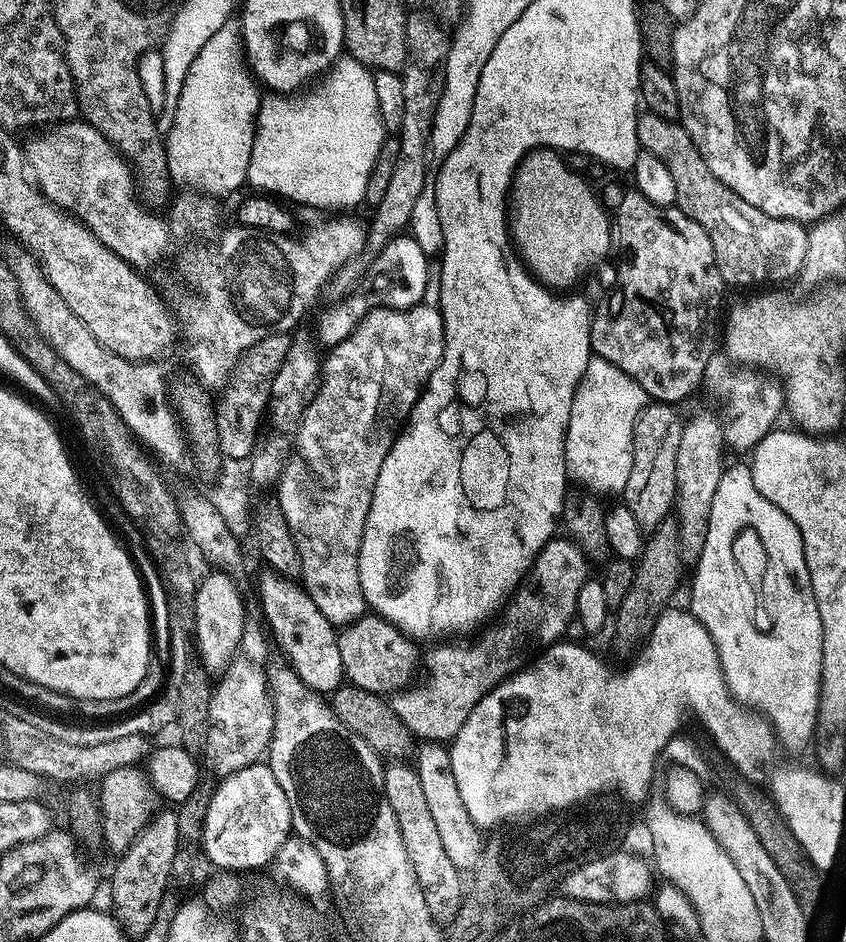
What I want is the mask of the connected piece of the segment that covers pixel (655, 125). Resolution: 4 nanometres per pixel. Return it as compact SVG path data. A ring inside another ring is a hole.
M644 110L636 117L636 133L641 149L657 156L666 170L670 170L676 191L675 207L708 231L720 279L725 285L776 286L779 280L788 280L805 271L808 228L798 220L774 218L738 198L734 190L714 178L683 124Z

